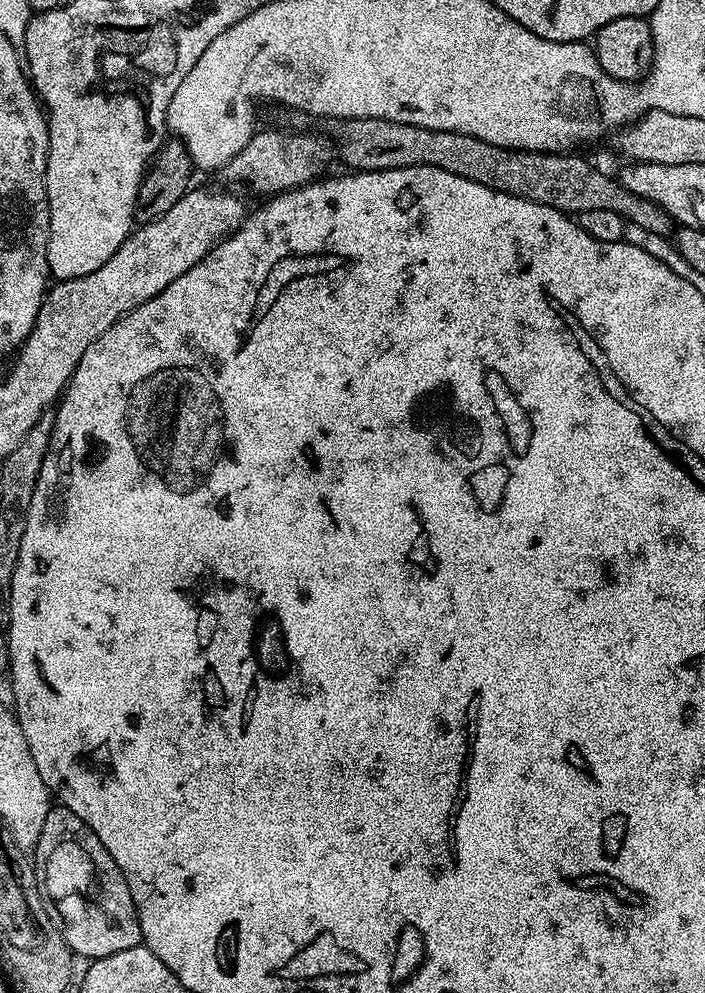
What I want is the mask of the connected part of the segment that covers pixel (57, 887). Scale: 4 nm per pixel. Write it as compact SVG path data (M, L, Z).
M56 806L48 811L46 822L42 825L42 838L38 838L34 849L34 860L38 865L43 895L54 905L55 915L62 925L64 940L77 957L94 961L110 954L118 954L118 950L141 947L140 923L124 875L118 870L114 858L110 858L106 846L98 842L98 834L94 834L94 830L90 830L90 826L86 826L86 822L78 818L78 814L63 806Z

